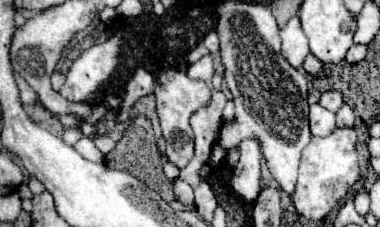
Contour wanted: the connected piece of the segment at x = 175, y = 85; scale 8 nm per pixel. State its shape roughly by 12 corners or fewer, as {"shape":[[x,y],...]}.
{"shape":[[179,70],[155,78],[167,158],[193,158],[189,116],[209,102],[205,82]]}

